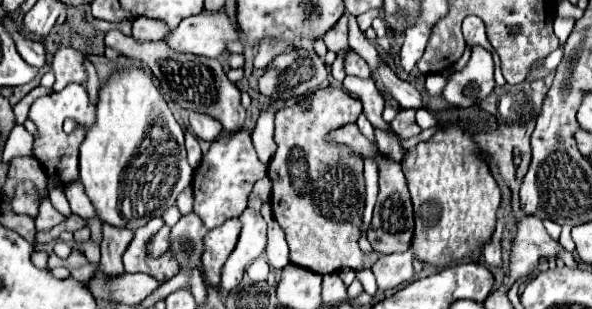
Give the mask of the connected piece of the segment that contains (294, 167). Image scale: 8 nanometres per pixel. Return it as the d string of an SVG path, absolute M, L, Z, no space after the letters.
M336 87L314 91L308 109L302 109L300 105L292 105L276 113L274 141L278 149L268 163L268 177L272 181L272 197L270 197L272 215L286 233L286 241L290 247L290 263L298 267L306 267L318 275L336 273L340 269L354 269L354 271L370 269L378 259L378 253L364 253L358 247L360 219L364 211L362 159L360 155L354 155L346 147L334 147L324 143L324 137L332 129L342 127L346 123L354 123L360 113L362 113L362 103L348 91Z

